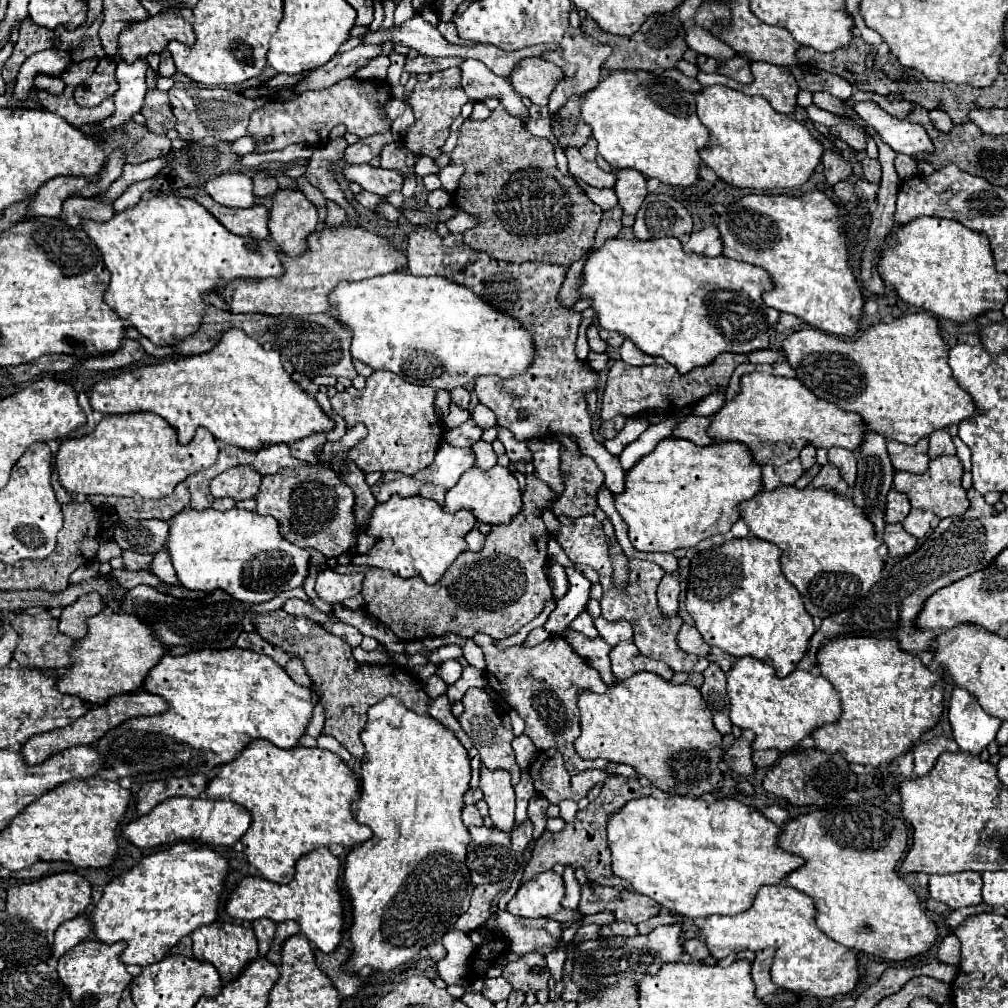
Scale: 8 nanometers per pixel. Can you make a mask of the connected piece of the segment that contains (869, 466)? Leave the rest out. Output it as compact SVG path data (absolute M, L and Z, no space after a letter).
M866 433L864 443L858 449L858 479L854 485L854 503L864 509L866 517L874 523L878 537L884 533L884 511L886 511L886 495L892 489L892 477L894 477L894 467L890 463L888 451L886 451L886 439L880 437L878 433Z

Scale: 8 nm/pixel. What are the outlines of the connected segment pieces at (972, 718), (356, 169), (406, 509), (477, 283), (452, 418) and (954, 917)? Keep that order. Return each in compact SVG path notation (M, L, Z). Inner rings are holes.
M956 687L950 699L948 719L954 731L954 741L966 753L980 755L988 743L996 739L996 731L1000 727L1000 719L988 715L970 695L970 691Z
M370 163L362 165L346 165L342 169L346 181L358 183L364 191L376 193L380 197L386 197L392 191L402 189L402 173L400 171L388 171L382 167L372 167Z
M390 497L390 501L380 503L372 509L366 533L376 539L374 547L364 555L354 555L352 565L370 565L388 569L398 577L422 577L428 585L436 583L452 561L466 549L464 535L472 531L476 519L470 511L448 513L438 507L436 501L414 497Z
M418 227L416 231L412 231L408 235L408 271L412 275L442 275L454 283L466 285L468 289L472 289L476 295L484 297L486 301L490 301L496 307L502 307L502 311L506 313L514 313L518 319L522 319L522 325L534 335L534 343L536 343L536 359L532 363L532 367L518 377L510 377L510 379L500 379L494 375L488 377L478 377L476 379L476 395L480 399L482 405L486 405L488 409L492 409L498 417L498 425L506 427L514 433L516 439L548 439L548 437L556 437L558 431L566 433L566 435L574 435L577 439L579 449L588 457L592 457L600 469L606 475L604 485L612 491L612 493L622 493L624 489L624 471L620 467L620 461L616 457L612 457L602 443L597 442L590 431L590 415L586 409L586 399L584 395L596 387L596 371L584 361L580 361L574 353L574 343L578 337L578 327L582 323L582 313L572 311L570 307L562 307L562 303L558 301L558 293L560 287L564 283L564 277L568 273L568 267L560 267L560 265L550 265L550 263L540 263L540 261L528 261L528 263L506 263L506 261L494 261L492 257L488 257L486 253L478 253L474 249L470 249L464 241L462 235L458 233L448 233L446 237L440 237L436 231L428 229L428 227Z
M450 403L449 414L445 419L445 423L448 428L452 429L460 426L469 418L470 418L470 412L468 410L461 409L454 403Z
M984 903L982 905L978 905L978 907L966 907L966 909L958 909L958 911L952 911L950 915L948 915L948 919L946 919L946 923L954 929L954 927L958 927L966 917L970 917L970 915L976 915L976 913L988 913L988 911L992 911L990 907L986 907Z

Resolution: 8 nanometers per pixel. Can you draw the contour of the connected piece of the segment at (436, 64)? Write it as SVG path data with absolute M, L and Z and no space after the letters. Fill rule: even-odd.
M418 55L414 59L406 61L404 71L408 73L436 73L436 71L444 71L448 67L458 67L462 63L460 57L444 57L444 59L436 59L436 57L424 57Z

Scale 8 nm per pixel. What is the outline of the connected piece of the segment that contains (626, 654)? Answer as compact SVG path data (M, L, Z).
M624 641L624 643L616 645L612 649L612 653L614 653L612 655L612 669L618 675L616 677L618 681L624 681L624 679L628 679L628 677L632 677L632 675L636 675L640 671L650 671L650 673L656 673L662 679L670 681L670 677L674 673L666 663L650 659L650 657L644 657L636 649L636 645L630 643L630 641Z

